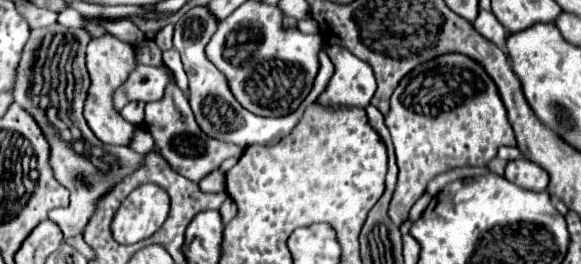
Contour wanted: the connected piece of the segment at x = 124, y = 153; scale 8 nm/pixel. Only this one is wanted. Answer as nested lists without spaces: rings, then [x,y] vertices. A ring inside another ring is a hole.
[[[78,30],[74,32],[74,35],[77,35],[76,45],[78,45],[78,56],[74,59],[74,68],[72,73],[75,78],[77,78],[78,84],[74,85],[72,115],[70,115],[70,117],[68,117],[68,121],[64,121],[64,123],[48,123],[48,119],[36,119],[36,115],[32,115],[32,117],[34,117],[34,121],[36,121],[38,125],[42,125],[40,129],[42,129],[44,137],[46,137],[46,141],[48,141],[48,145],[50,145],[50,169],[54,171],[54,177],[56,177],[56,181],[58,181],[58,183],[62,183],[62,185],[70,191],[70,205],[68,205],[66,209],[52,209],[52,211],[50,211],[50,219],[52,219],[52,221],[54,221],[54,223],[62,229],[64,239],[66,239],[66,237],[74,237],[74,235],[82,233],[84,223],[88,223],[88,215],[92,215],[92,203],[96,201],[96,195],[102,195],[102,191],[104,191],[104,189],[108,191],[108,187],[112,187],[112,183],[118,183],[118,181],[120,181],[124,175],[128,175],[128,171],[132,171],[132,167],[136,167],[136,163],[140,163],[140,159],[142,159],[142,155],[138,155],[138,153],[130,151],[128,147],[114,147],[114,145],[100,143],[100,139],[96,139],[96,137],[94,137],[94,133],[90,131],[90,127],[88,127],[88,123],[86,123],[86,119],[84,119],[83,108],[87,91],[91,84],[85,64],[85,55],[87,45],[92,38],[85,30]]]

